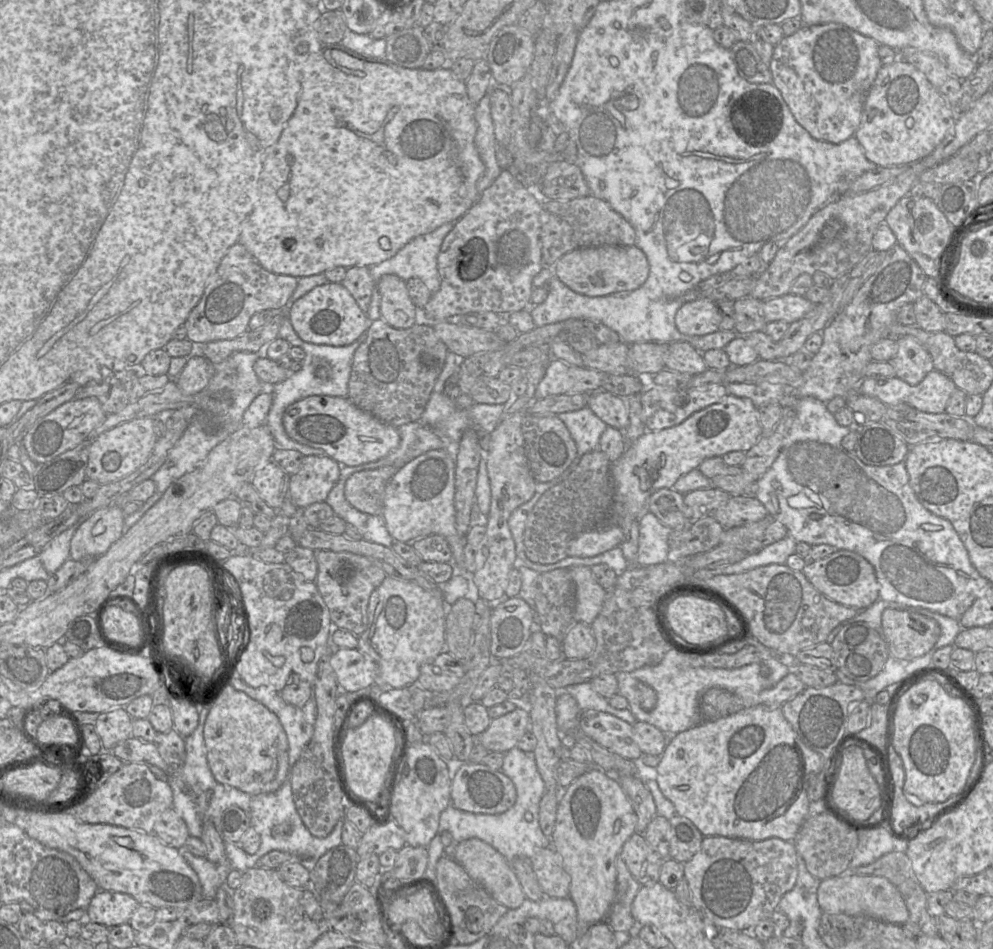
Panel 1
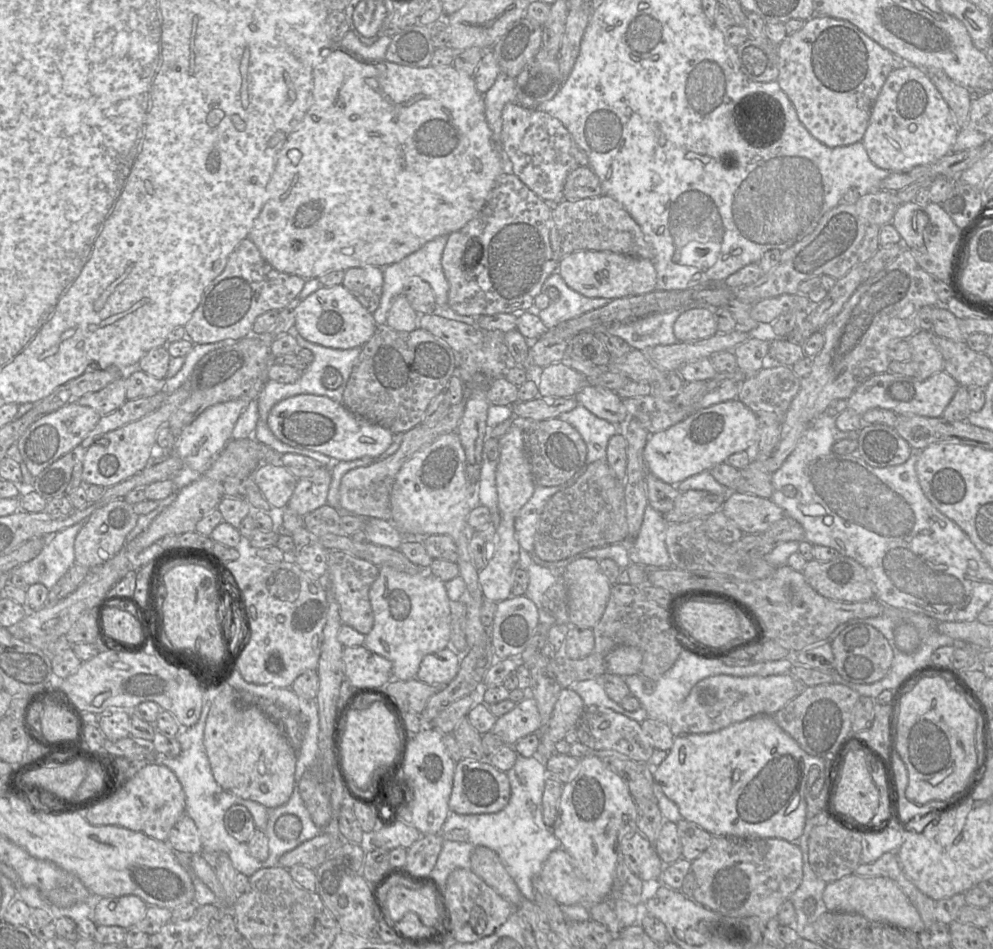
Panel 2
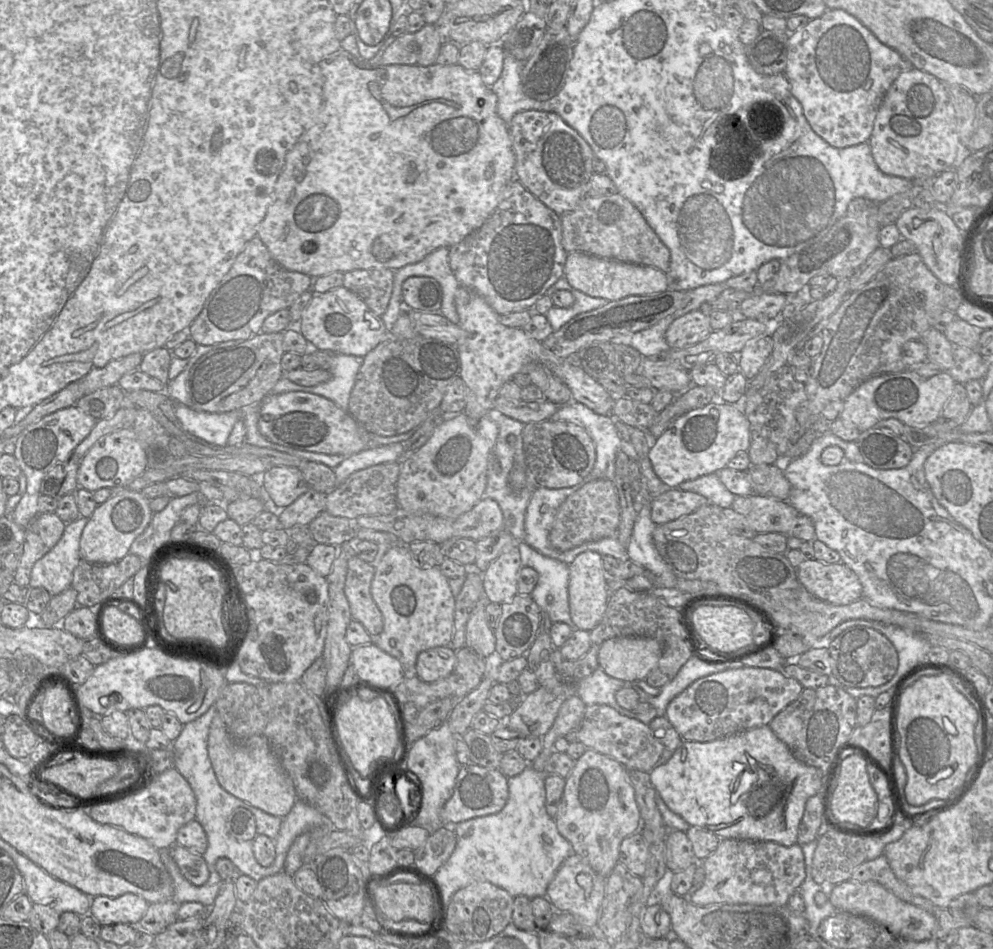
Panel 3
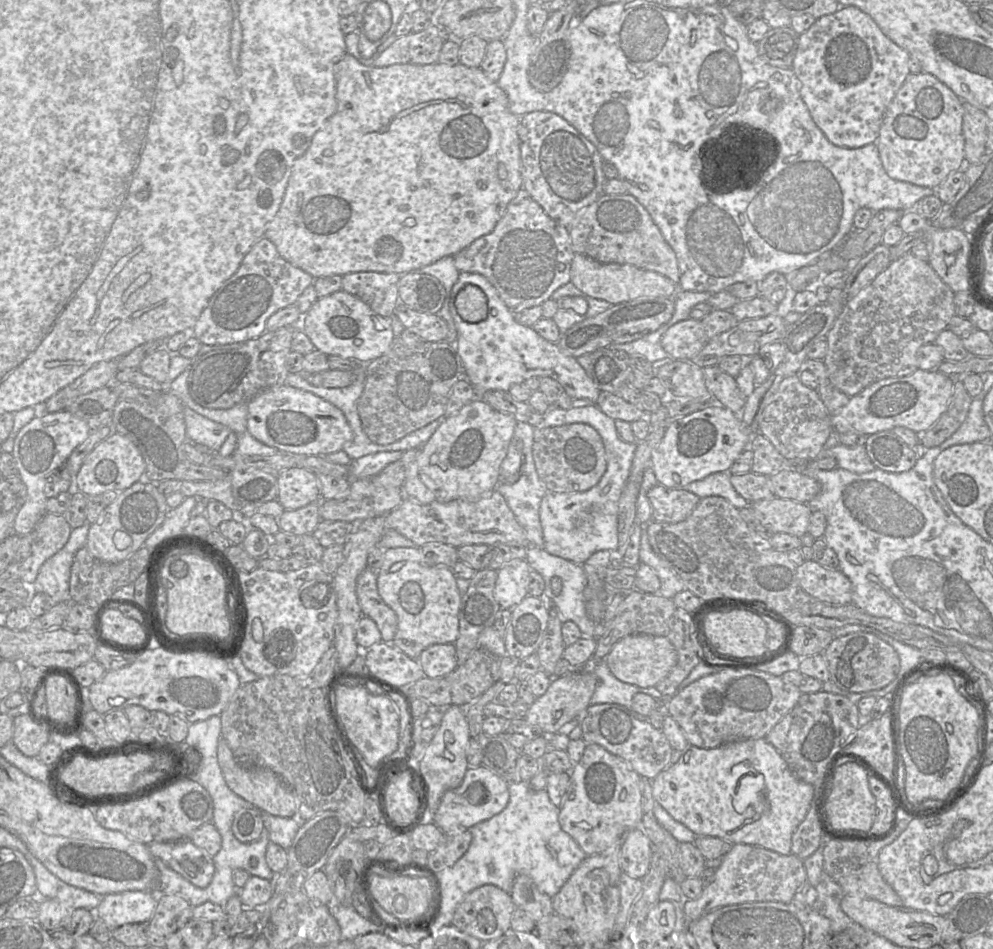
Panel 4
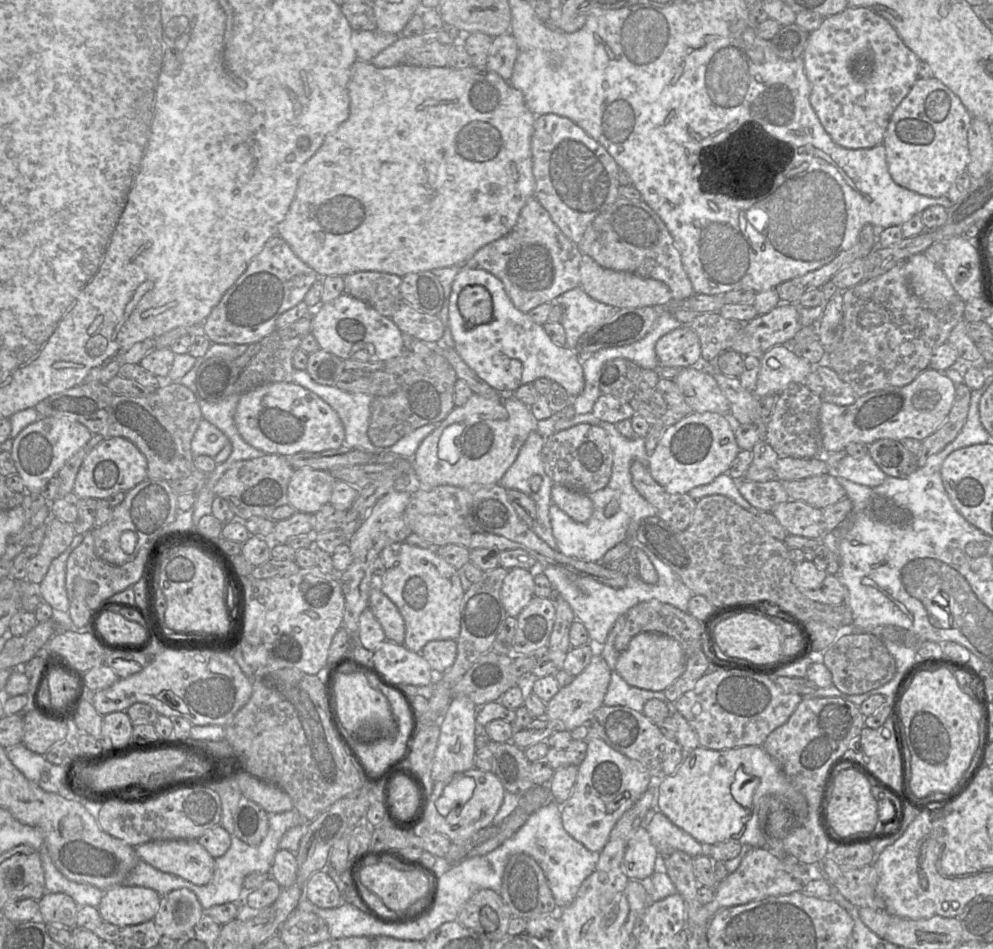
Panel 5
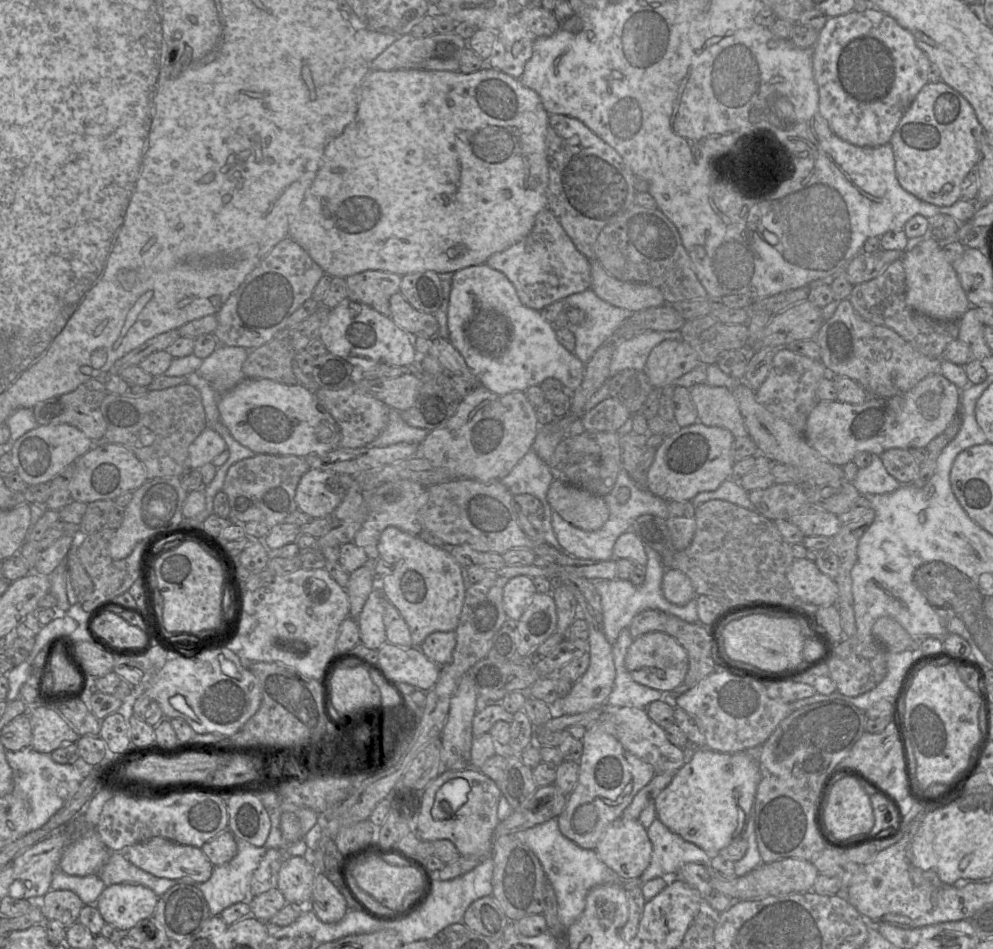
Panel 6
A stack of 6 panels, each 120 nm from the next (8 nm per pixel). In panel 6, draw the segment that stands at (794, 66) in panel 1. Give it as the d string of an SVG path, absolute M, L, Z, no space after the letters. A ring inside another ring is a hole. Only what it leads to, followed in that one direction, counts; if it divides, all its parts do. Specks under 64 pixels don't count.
M875 7L829 18L812 50L819 112L840 139L855 146L888 144L917 94L929 83L928 55L908 30Z

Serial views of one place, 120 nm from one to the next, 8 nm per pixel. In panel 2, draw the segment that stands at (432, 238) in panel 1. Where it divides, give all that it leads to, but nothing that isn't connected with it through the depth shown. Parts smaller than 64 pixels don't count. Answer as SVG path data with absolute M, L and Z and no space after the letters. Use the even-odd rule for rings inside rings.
M442 235L424 244L416 252L406 256L402 260L383 268L383 287L379 307L373 312L373 318L377 325L386 324L387 314L395 297L403 292L406 282L412 277L420 277L432 287L437 306L449 308L448 293L449 283L442 268L442 254L449 235Z

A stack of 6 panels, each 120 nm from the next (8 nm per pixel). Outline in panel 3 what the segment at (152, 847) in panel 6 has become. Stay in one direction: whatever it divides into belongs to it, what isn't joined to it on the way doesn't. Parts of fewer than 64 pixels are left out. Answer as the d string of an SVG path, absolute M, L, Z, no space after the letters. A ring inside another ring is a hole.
M176 843L169 848L169 853L190 883L201 886L207 882L210 873L202 855Z

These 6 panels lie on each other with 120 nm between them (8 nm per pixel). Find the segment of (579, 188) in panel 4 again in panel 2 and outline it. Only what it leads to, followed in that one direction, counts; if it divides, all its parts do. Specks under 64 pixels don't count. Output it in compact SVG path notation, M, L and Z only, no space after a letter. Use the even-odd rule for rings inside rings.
M516 102L502 110L501 150L508 169L530 190L549 204L564 199L567 176L579 166L573 147L577 145L566 127L555 117L539 109L529 109Z

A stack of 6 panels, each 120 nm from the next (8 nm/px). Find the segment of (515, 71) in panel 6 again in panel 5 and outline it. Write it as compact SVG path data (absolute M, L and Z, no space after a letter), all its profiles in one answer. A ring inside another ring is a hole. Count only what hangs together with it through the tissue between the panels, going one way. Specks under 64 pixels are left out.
M511 33L499 35L493 38L486 67L509 81L517 56L518 45L514 36Z

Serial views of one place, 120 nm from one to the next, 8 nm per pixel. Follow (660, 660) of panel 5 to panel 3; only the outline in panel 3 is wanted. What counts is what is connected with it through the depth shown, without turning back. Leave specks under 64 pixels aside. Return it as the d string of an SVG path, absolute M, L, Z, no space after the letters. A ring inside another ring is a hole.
M615 637L604 641L598 663L612 678L625 682L645 680L662 655L660 641L650 637Z

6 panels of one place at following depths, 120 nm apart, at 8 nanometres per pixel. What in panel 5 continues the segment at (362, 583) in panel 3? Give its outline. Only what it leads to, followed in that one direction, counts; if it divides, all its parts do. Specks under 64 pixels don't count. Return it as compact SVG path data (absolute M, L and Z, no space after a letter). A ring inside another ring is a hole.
M371 589L369 608L379 621L386 640L396 644L404 644L405 623L403 617L396 605L379 589Z

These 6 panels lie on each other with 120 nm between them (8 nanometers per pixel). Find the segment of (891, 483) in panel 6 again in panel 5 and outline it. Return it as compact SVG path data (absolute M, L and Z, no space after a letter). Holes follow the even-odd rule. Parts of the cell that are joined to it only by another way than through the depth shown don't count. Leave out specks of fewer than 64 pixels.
M869 454L862 458L846 455L839 462L836 470L837 477L868 487L882 484L887 477Z

